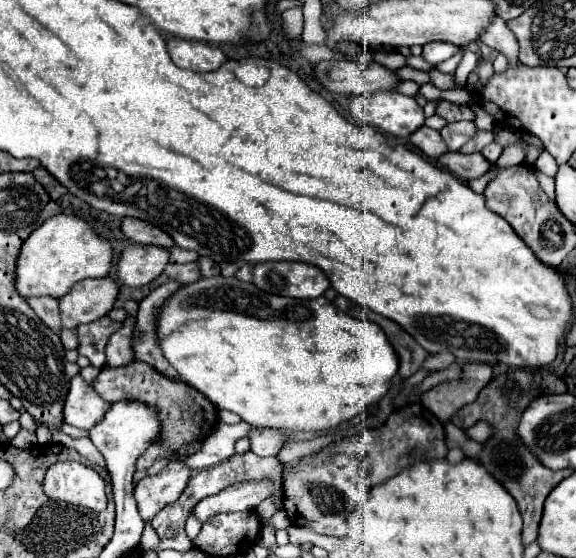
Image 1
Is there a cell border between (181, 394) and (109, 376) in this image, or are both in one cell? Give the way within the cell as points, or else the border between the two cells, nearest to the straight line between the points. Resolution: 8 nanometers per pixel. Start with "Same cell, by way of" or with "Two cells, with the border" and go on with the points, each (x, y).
Same cell, by way of (144, 387), (122, 379), (111, 374)

